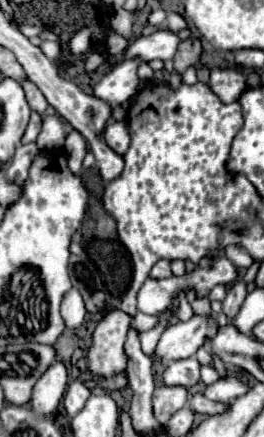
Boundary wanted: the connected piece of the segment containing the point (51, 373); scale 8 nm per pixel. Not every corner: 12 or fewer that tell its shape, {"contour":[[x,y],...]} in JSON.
{"contour":[[55,360],[33,388],[33,410],[57,412],[67,368]]}

